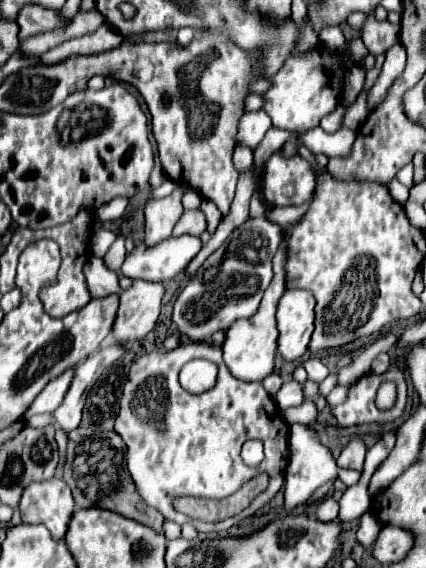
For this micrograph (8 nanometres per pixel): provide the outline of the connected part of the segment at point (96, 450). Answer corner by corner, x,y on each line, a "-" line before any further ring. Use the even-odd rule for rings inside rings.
91,427
73,429
67,443
63,481
69,485
79,509
107,509
141,525
147,525
157,533
163,533
163,515
143,503
143,499
137,495
137,489
133,487
133,479
129,479
129,471
125,471
125,443
115,431
101,431

